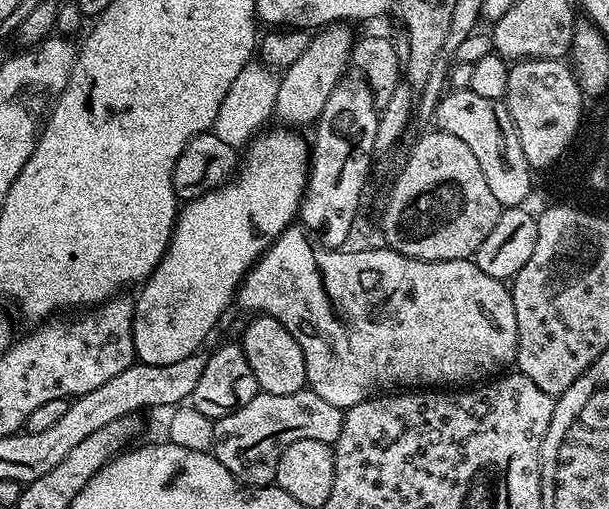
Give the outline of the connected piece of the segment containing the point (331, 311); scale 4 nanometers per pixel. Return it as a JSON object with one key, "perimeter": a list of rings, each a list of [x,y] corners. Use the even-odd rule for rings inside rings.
{"perimeter":[[[291,225],[261,254],[261,258],[253,264],[253,268],[242,279],[235,296],[236,306],[241,306],[245,311],[253,311],[249,313],[260,313],[277,319],[285,326],[287,333],[291,333],[291,337],[299,341],[299,349],[303,349],[303,361],[307,369],[308,390],[319,393],[319,397],[323,397],[323,401],[331,401],[331,405],[348,409],[386,389],[457,389],[462,385],[477,385],[488,380],[494,373],[504,372],[508,368],[505,366],[508,363],[510,366],[516,360],[517,322],[515,321],[513,293],[502,280],[487,277],[487,273],[483,273],[483,269],[479,269],[472,258],[423,261],[391,251],[388,246],[380,246],[374,251],[334,249],[318,245],[304,227]]]}

